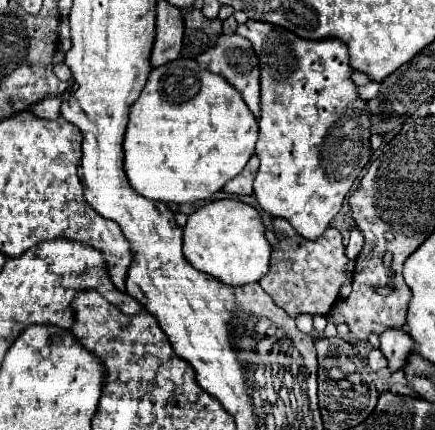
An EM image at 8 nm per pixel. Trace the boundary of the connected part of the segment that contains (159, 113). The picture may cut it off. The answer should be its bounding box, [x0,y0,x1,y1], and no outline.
[123,59,257,203]

